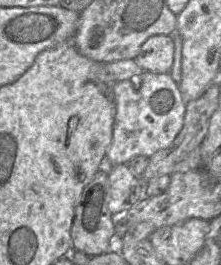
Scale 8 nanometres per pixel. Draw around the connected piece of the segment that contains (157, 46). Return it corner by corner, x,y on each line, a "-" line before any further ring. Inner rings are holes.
172,35
149,37
134,58
143,71
168,73
173,65
175,43

